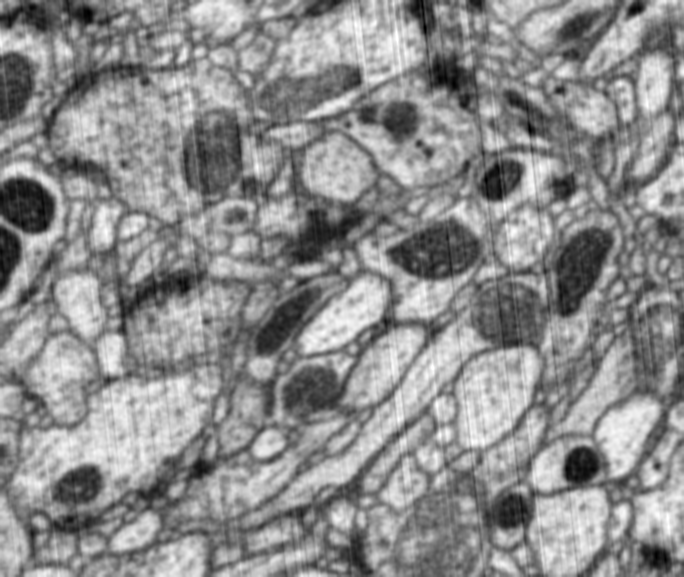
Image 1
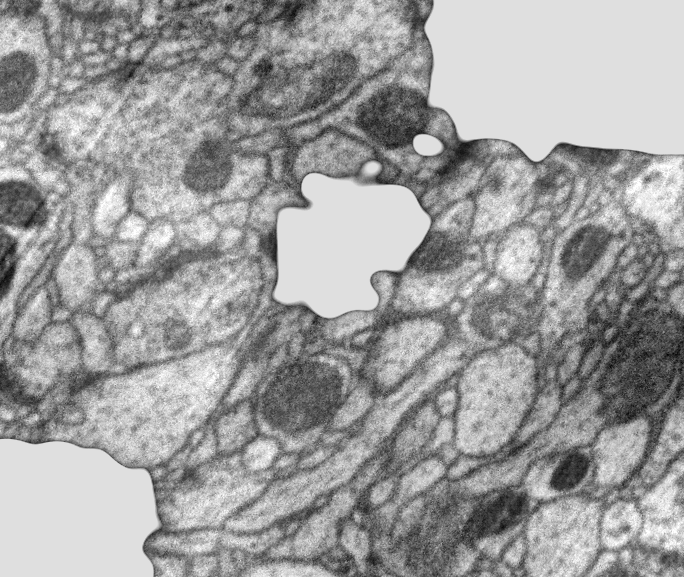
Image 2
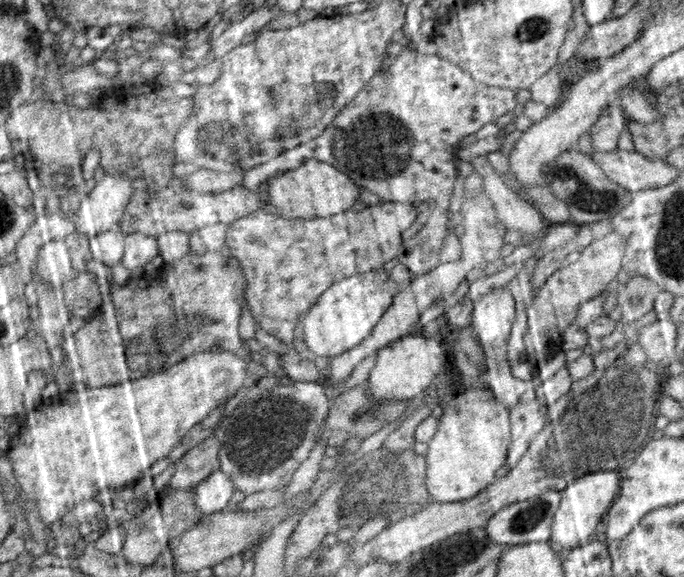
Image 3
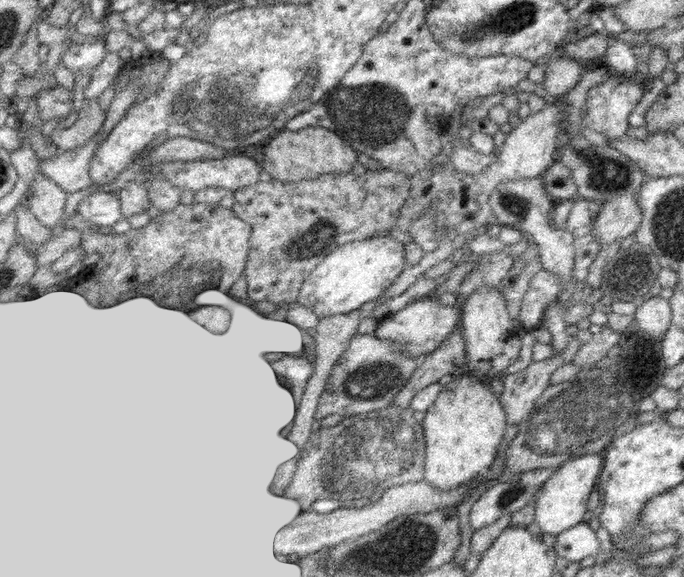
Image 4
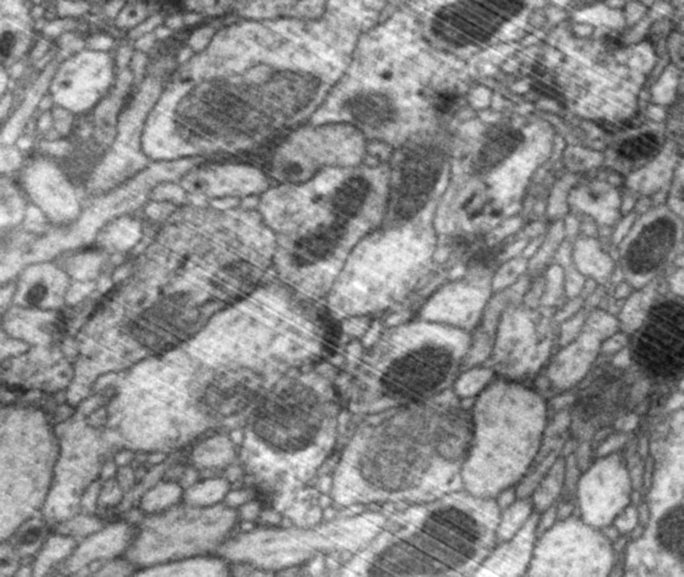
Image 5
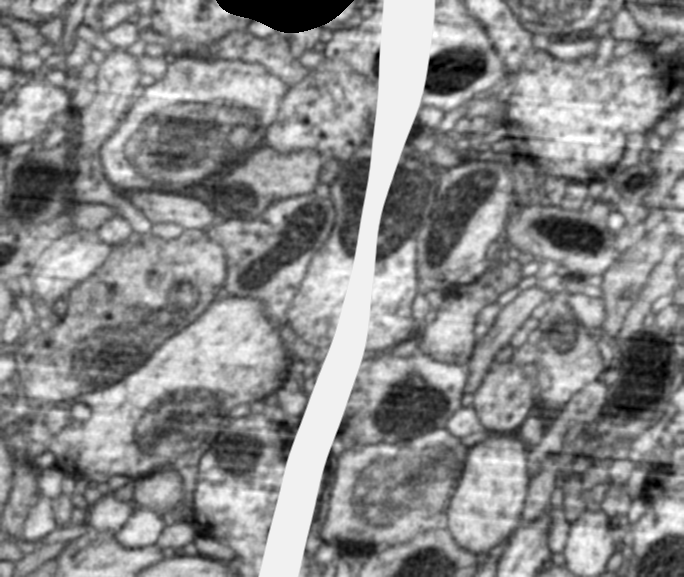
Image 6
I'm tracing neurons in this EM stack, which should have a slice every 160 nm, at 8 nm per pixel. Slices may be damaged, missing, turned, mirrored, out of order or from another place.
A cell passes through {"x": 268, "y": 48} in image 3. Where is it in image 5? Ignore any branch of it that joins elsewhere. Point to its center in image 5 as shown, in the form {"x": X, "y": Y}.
{"x": 259, "y": 80}

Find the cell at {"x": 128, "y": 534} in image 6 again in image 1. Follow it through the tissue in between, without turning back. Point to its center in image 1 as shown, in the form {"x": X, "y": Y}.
{"x": 272, "y": 442}

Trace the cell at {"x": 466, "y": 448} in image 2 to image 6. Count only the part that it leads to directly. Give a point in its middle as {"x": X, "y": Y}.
{"x": 487, "y": 505}

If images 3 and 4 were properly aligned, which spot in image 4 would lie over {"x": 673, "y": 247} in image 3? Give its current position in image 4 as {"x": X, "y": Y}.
{"x": 672, "y": 229}

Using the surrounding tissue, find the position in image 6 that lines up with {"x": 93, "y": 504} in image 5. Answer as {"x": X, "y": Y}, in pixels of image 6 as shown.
{"x": 42, "y": 536}

